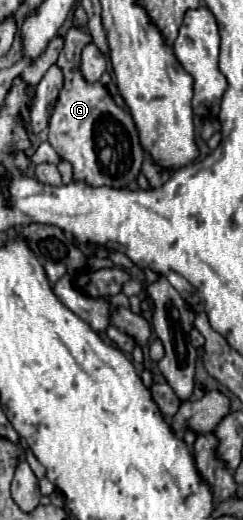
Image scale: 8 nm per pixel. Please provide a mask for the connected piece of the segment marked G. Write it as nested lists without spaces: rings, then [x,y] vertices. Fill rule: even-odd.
[[[76,26],[64,34],[64,48],[56,62],[64,74],[64,86],[58,96],[58,104],[54,106],[56,110],[50,116],[48,142],[56,148],[62,160],[68,160],[74,166],[74,180],[86,180],[92,186],[126,188],[140,172],[144,148],[132,116],[114,104],[106,86],[100,82],[90,84],[82,76],[80,54],[90,42],[90,32]]]

